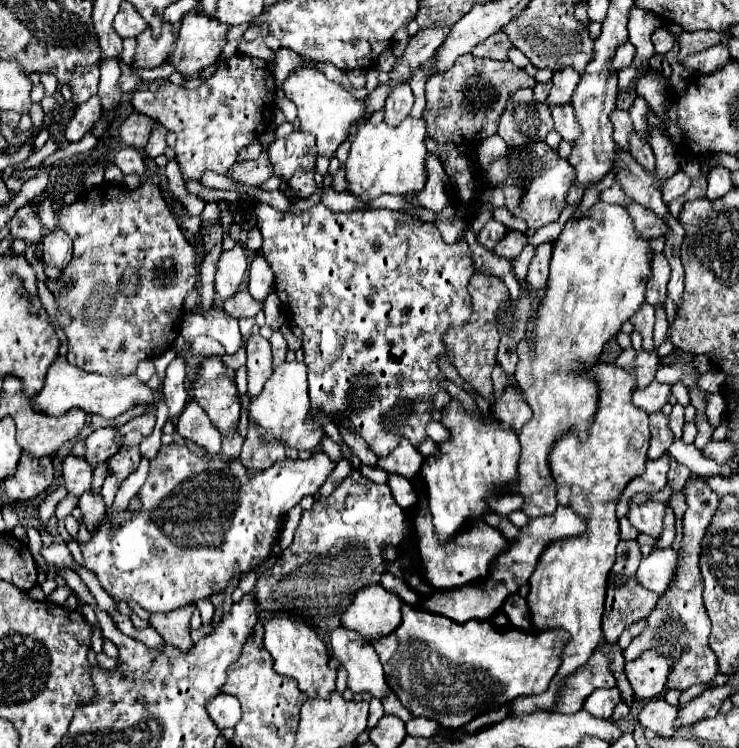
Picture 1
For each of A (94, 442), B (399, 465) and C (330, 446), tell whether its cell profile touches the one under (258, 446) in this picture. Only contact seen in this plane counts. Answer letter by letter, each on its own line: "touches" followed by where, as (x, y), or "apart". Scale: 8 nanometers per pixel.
A: apart
B: apart
C: apart

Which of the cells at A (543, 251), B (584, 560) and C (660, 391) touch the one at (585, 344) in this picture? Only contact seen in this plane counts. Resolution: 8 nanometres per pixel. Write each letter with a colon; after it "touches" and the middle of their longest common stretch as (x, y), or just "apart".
A: touches (548, 268)
B: touches (577, 433)
C: apart

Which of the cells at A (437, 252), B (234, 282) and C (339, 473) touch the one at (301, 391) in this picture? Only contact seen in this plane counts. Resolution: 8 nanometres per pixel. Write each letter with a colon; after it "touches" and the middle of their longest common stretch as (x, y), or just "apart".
A: touches (309, 400)
B: apart
C: apart

